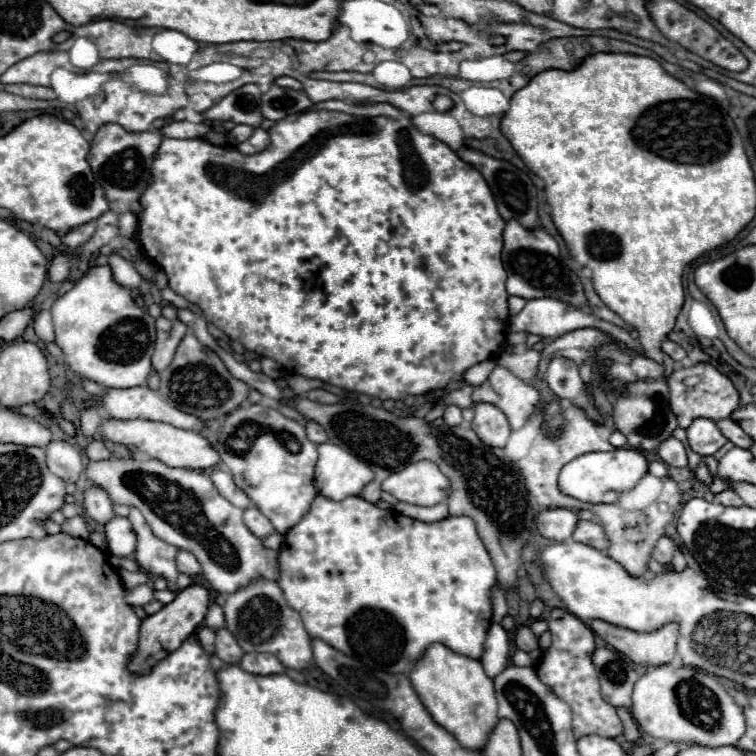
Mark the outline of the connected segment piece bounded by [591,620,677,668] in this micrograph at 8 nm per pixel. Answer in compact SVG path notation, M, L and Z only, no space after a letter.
M593 620L591 630L595 630L609 646L613 646L639 666L657 668L673 662L677 624L667 624L665 628L651 634L639 634L629 632L625 628L617 628L603 620Z

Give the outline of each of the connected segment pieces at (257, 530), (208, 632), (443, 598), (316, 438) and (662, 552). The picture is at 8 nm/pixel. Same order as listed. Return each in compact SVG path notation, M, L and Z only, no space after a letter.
M249 506L243 512L243 522L245 526L257 536L257 538L265 538L269 532L273 532L273 524L269 522L269 518L265 518L257 506Z
M203 626L197 630L197 638L201 642L201 646L211 654L213 652L213 640L215 640L215 630L209 626Z
M317 496L309 508L309 512L303 516L303 520L299 524L295 524L293 528L289 528L289 532L285 534L285 540L279 548L279 586L289 602L289 606L293 610L297 610L303 618L303 624L307 628L307 632L313 638L319 638L323 642L327 642L329 646L333 646L335 650L361 660L365 666L371 668L379 668L383 672L409 672L413 668L413 664L417 662L417 658L421 656L421 652L433 644L433 642L443 642L445 646L449 646L453 652L457 654L465 654L471 658L479 658L483 652L483 642L485 642L485 634L487 628L491 624L491 594L489 588L493 586L493 582L497 580L497 572L495 566L491 562L491 556L487 552L487 548L483 546L473 520L469 520L467 516L449 516L441 522L419 522L413 518L407 518L403 514L391 512L391 510L381 510L375 504L359 498L359 496L349 496L341 502L329 500L325 496Z
M307 420L307 436L309 440L313 440L315 444L321 444L321 442L327 442L327 436L325 436L325 430L321 428L321 424L313 422L313 420Z
M661 536L653 548L653 558L659 562L659 564L671 564L671 558L673 558L673 540L667 538L667 536Z

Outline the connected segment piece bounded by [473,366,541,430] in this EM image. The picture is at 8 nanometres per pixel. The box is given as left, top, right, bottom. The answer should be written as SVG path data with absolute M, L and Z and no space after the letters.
M497 366L487 378L487 382L475 388L473 402L495 404L505 412L511 428L517 430L537 410L541 396L533 386L513 376L513 372L503 366Z

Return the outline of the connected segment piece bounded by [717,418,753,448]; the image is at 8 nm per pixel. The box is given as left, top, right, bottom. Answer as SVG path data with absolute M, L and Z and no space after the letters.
M723 418L723 420L717 420L717 428L721 430L721 434L731 440L735 446L739 448L749 448L749 444L753 444L751 438L747 438L747 434L743 432L743 428L731 420L731 418Z

